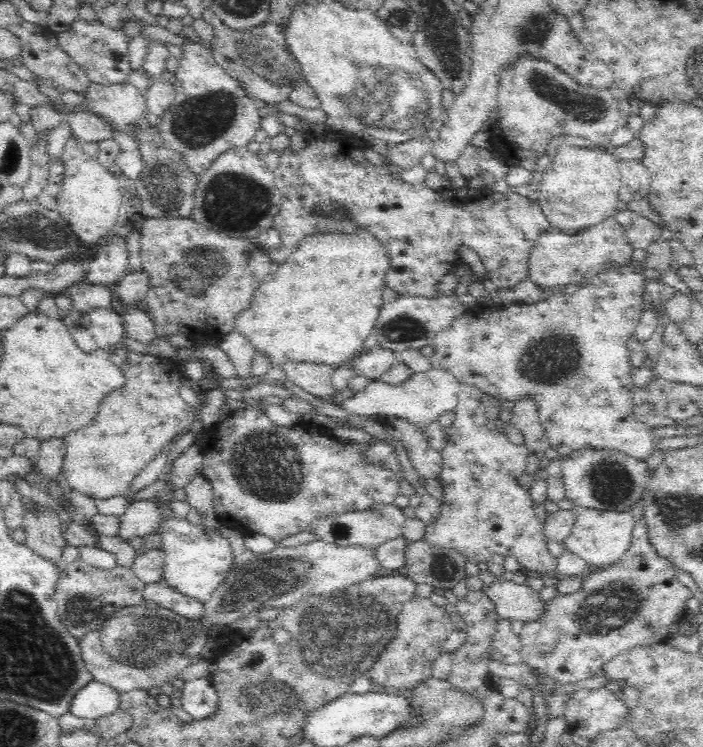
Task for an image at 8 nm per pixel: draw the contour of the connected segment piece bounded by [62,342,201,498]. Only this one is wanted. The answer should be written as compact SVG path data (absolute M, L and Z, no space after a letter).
M122 342L111 350L109 360L122 370L124 380L126 380L124 386L118 390L112 390L100 400L100 406L97 408L98 414L95 414L90 424L87 423L86 426L78 427L78 430L72 430L63 436L67 452L62 470L69 486L84 495L98 498L124 495L133 478L138 476L138 473L170 442L192 429L199 417L199 410L185 402L180 396L182 387L193 387L195 390L201 388L186 375L184 368L186 362L174 358L140 354L129 350Z

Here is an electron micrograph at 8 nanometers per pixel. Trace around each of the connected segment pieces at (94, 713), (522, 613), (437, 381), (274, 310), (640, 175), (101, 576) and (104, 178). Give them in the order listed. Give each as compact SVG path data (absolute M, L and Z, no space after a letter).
M94 680L74 697L69 712L80 718L110 716L121 708L121 694L116 687Z
M498 578L491 584L483 584L483 594L494 603L494 611L499 618L526 620L538 618L543 602L528 584L517 584L511 580Z
M433 367L428 371L421 371L412 380L404 384L395 386L383 381L372 381L363 392L355 393L353 398L342 402L342 409L349 413L372 416L403 416L409 422L414 422L417 426L428 425L436 421L444 412L454 411L458 399L458 380L448 371L448 369Z
M356 225L349 231L346 230L314 230L310 234L306 234L299 242L297 249L285 260L279 263L278 268L267 274L258 288L254 290L252 306L246 310L238 323L241 324L240 333L250 338L250 341L256 346L256 351L263 351L270 355L270 359L276 363L276 366L282 365L288 358L298 360L298 362L322 362L328 365L344 365L347 366L351 360L364 351L364 342L368 336L373 335L374 328L377 326L378 318L380 318L384 298L382 298L382 290L384 286L388 286L387 274L393 268L392 259L389 250L385 247L382 239L378 238L372 230L366 225Z
M640 161L619 162L622 172L622 188L620 188L618 200L632 202L646 198L651 186L650 173Z
M82 560L64 564L65 572L58 581L55 598L60 620L66 630L77 639L86 633L100 630L102 623L110 618L114 611L130 605L138 605L142 600L146 584L135 576L128 566L118 564L110 569L89 566Z
M70 137L61 156L64 178L57 194L56 208L70 223L81 241L86 246L92 247L105 240L117 225L123 203L123 194L120 193L121 178L115 176L115 173L97 158L86 156L74 144L76 144L74 137Z

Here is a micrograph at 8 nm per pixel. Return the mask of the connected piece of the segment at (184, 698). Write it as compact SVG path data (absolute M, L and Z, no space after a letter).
M199 678L184 683L183 691L178 694L181 704L194 720L209 719L216 712L219 696L210 678Z

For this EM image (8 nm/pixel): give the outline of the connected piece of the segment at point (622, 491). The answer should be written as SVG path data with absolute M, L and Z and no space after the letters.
M586 446L563 456L562 460L560 481L564 485L564 499L570 500L575 510L631 510L631 506L644 496L650 479L643 460L609 447Z

